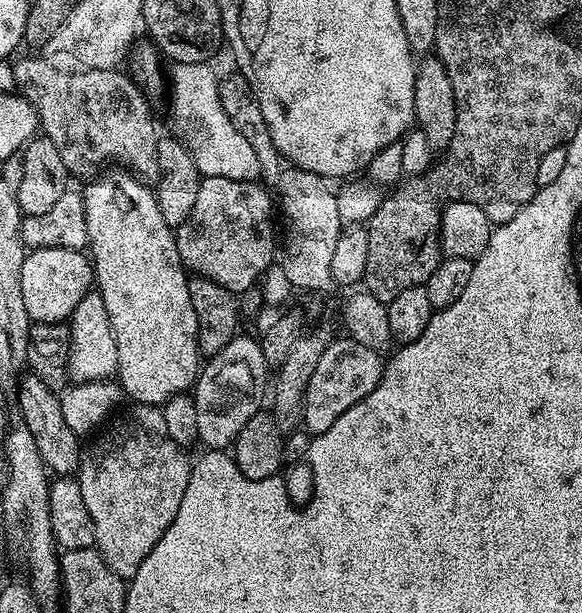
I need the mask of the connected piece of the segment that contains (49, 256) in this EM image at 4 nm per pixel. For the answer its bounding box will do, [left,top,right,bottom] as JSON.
[20,248,94,324]

